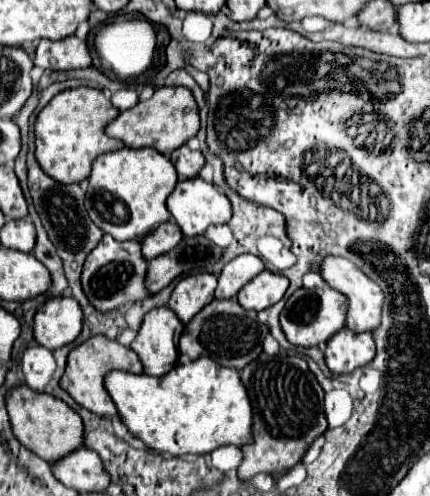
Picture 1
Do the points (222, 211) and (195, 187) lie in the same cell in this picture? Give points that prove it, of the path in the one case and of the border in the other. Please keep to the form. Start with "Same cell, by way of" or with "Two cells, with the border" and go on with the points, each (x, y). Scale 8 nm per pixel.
Same cell, by way of (199, 204)

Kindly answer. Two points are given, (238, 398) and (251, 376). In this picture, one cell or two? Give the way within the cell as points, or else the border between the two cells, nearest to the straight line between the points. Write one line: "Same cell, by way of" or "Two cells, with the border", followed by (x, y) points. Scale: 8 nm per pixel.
Two cells, with the border (239, 371), (253, 408), (252, 434), (254, 437), (254, 441), (251, 444), (241, 447)

